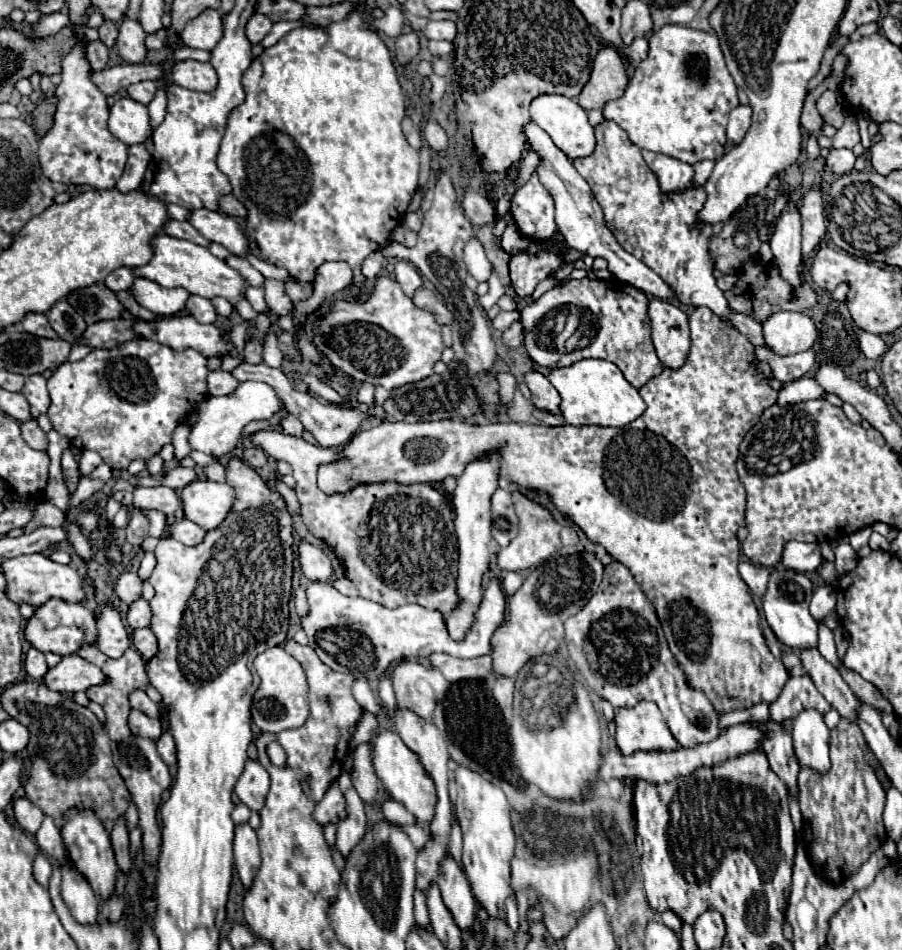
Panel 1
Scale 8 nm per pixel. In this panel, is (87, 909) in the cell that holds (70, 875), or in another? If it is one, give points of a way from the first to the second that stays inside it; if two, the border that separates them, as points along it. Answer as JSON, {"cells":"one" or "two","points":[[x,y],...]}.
{"cells":"one","points":[[77,893]]}

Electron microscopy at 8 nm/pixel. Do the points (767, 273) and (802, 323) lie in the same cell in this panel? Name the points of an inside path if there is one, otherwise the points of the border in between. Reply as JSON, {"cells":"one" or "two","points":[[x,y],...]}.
{"cells":"two","points":[[762,323],[765,322],[767,318],[770,318],[770,315],[775,314],[775,312],[797,311],[810,313]]}

